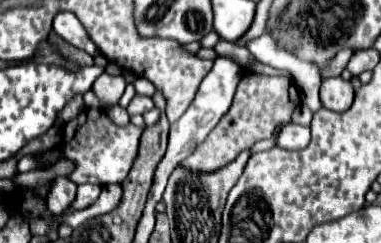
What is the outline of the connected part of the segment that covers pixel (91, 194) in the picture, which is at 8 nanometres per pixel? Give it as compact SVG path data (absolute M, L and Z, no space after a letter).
M81 184L81 186L77 188L77 198L75 198L75 202L71 204L69 212L73 212L73 210L83 210L83 208L91 206L91 204L99 198L99 194L101 194L101 186Z

